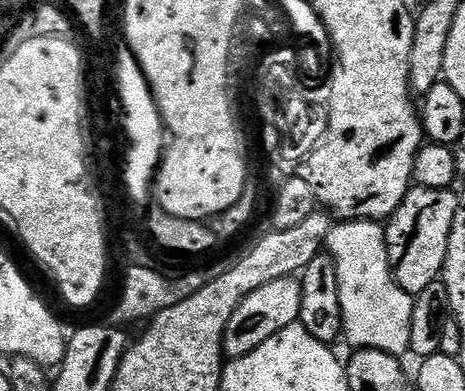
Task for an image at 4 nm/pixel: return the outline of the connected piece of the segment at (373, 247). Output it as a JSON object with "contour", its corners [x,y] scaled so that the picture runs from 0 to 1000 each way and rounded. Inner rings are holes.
{"contour":[[[735,565],[718,573],[699,614],[699,637],[716,657],[727,703],[740,870],[751,870],[761,895],[813,893],[847,908],[877,905],[888,760],[875,744],[867,744],[867,734],[858,734],[858,724],[845,708],[845,688],[837,680],[837,634],[828,619],[828,575],[815,565]]]}

